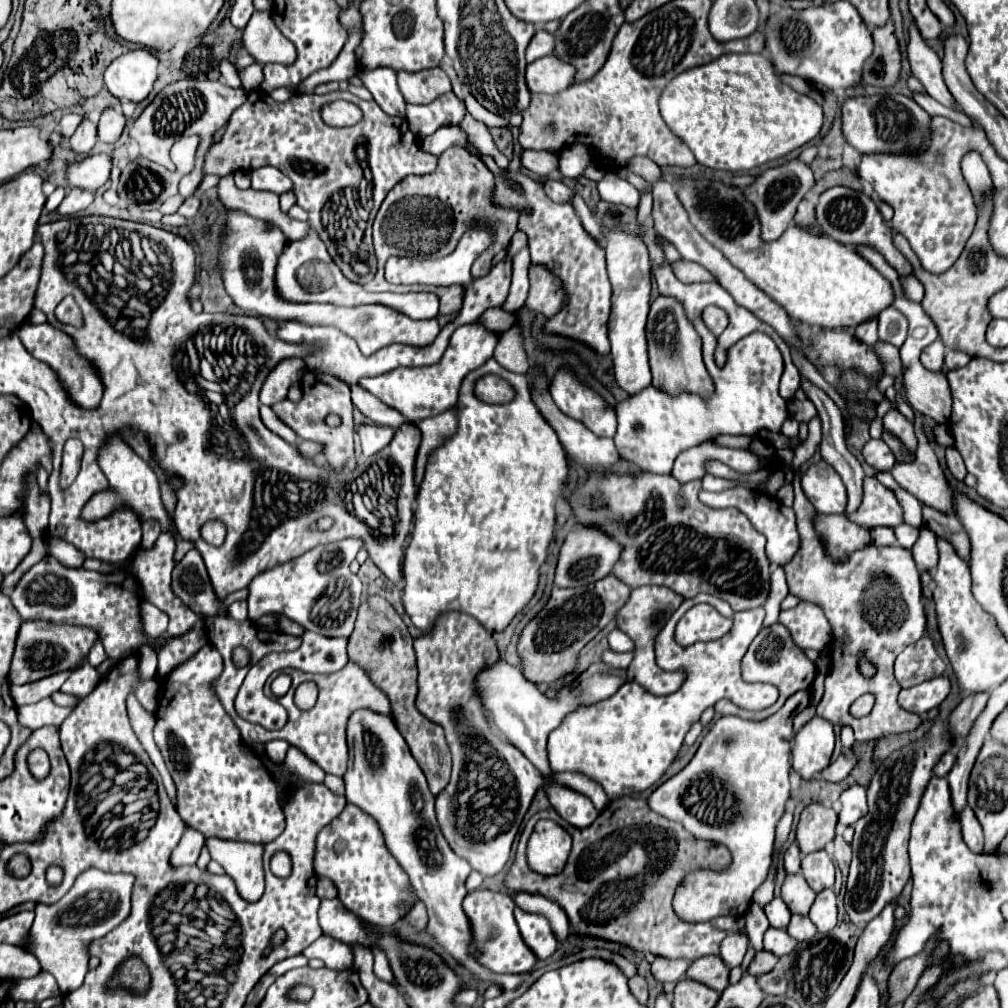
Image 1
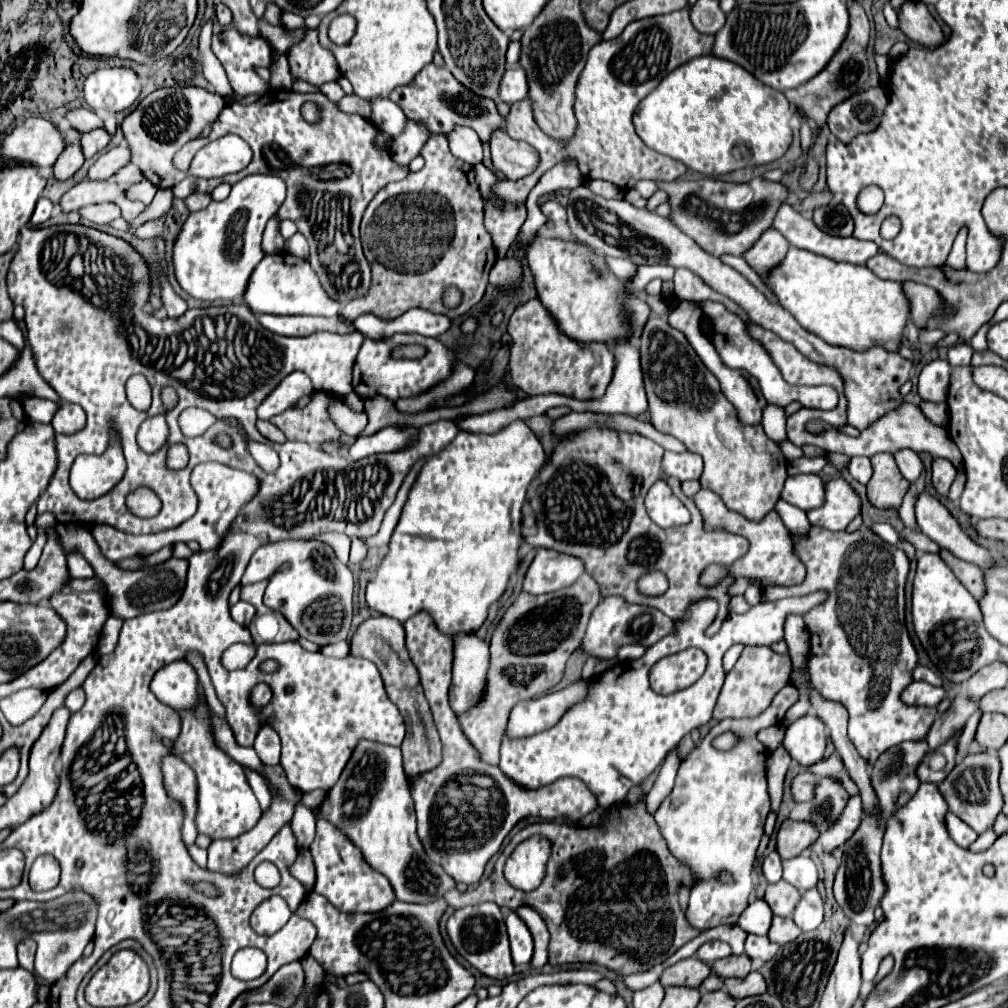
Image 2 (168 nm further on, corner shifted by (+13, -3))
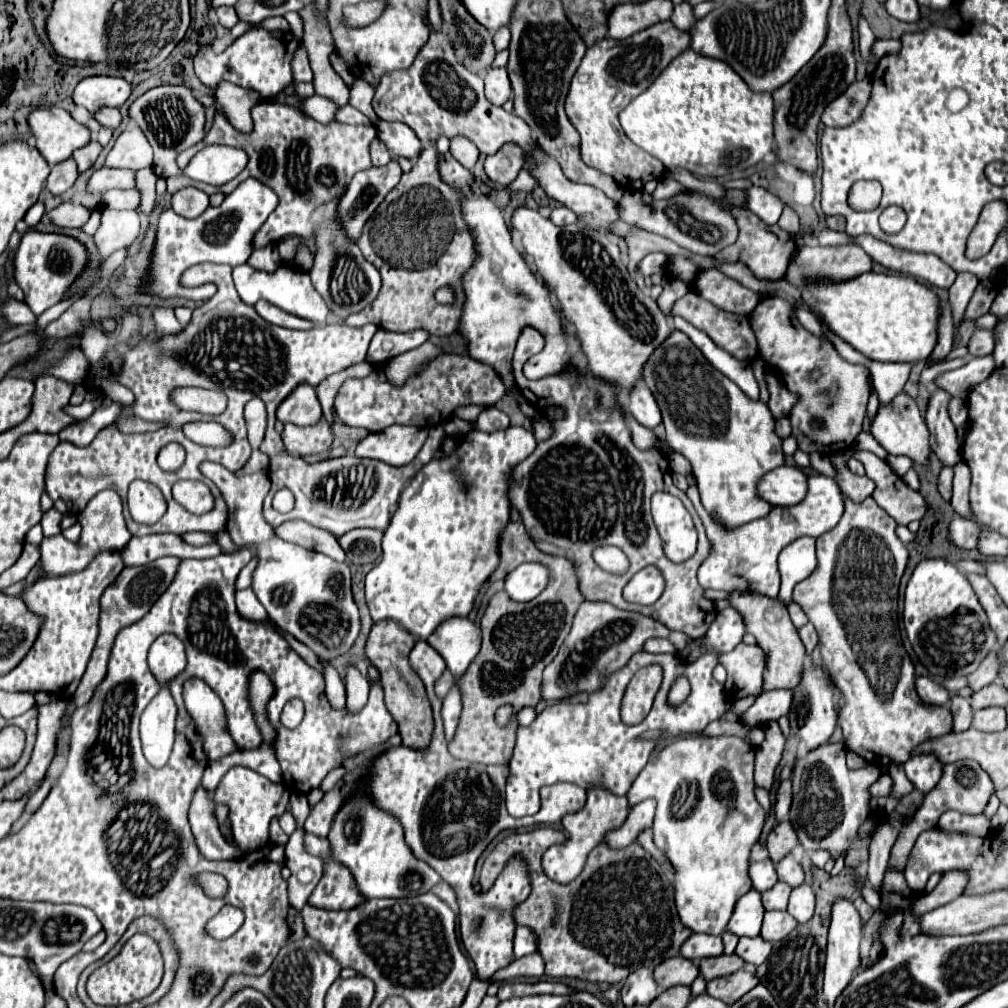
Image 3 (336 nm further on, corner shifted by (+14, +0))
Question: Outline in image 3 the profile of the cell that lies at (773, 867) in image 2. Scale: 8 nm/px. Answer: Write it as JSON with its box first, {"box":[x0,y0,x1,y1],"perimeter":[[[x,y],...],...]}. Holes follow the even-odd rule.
{"box":[749,859,777,893],"perimeter":[[[763,859],[759,863],[751,863],[749,865],[749,877],[753,883],[753,889],[763,893],[769,887],[773,887],[777,883],[777,873],[775,873],[775,865],[771,859]]]}

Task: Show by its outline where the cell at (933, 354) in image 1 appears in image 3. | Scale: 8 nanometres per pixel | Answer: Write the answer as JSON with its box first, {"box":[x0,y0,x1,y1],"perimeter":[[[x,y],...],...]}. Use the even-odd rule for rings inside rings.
{"box":[927,389,963,467],"perimeter":[[[937,389],[927,407],[927,427],[931,431],[931,449],[939,457],[939,461],[947,467],[955,467],[963,461],[961,457],[961,441],[957,437],[957,429],[947,413],[949,395],[943,389]]]}

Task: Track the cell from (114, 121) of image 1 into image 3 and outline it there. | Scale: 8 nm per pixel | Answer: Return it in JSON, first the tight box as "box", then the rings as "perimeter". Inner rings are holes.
{"box":[71,141,101,173],"perimeter":[[[91,141],[89,145],[77,149],[71,157],[75,159],[79,173],[83,173],[83,171],[87,171],[89,167],[93,167],[93,163],[95,163],[97,157],[99,157],[99,153],[101,153],[101,145],[99,145],[97,141]]]}

